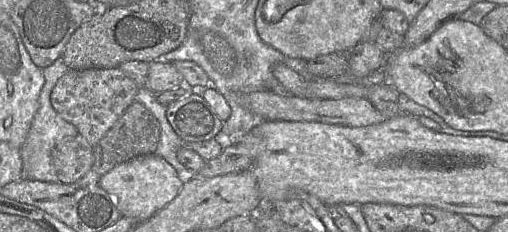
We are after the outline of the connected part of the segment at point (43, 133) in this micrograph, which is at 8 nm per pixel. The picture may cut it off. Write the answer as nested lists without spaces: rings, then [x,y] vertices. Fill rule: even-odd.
[[[58,57],[51,65],[42,69],[45,82],[39,96],[39,107],[31,124],[27,139],[20,148],[22,158],[22,179],[33,181],[41,181],[48,183],[58,183],[59,179],[56,175],[52,160],[51,149],[61,141],[64,137],[75,137],[78,135],[77,128],[64,120],[53,108],[50,102],[50,94],[58,79],[68,71],[68,67],[63,58]]]

